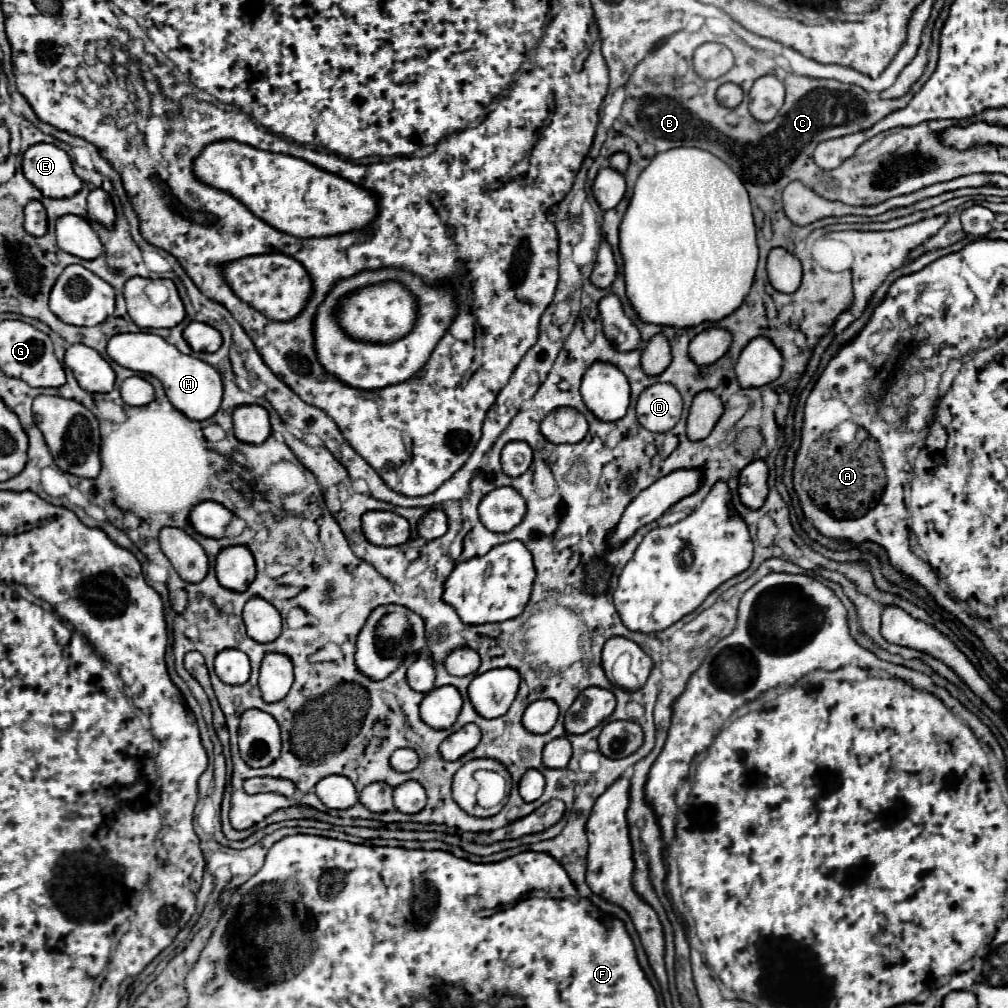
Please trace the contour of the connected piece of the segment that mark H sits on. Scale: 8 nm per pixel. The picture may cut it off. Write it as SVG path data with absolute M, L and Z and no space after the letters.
M145 332L117 334L109 340L107 354L123 368L129 368L129 370L141 372L141 374L151 374L151 376L159 378L165 386L169 402L191 420L199 420L199 422L207 420L221 406L223 384L221 384L219 372L213 366L209 366L209 364L205 364L193 356L181 354L173 344L165 342L161 336L145 334Z

